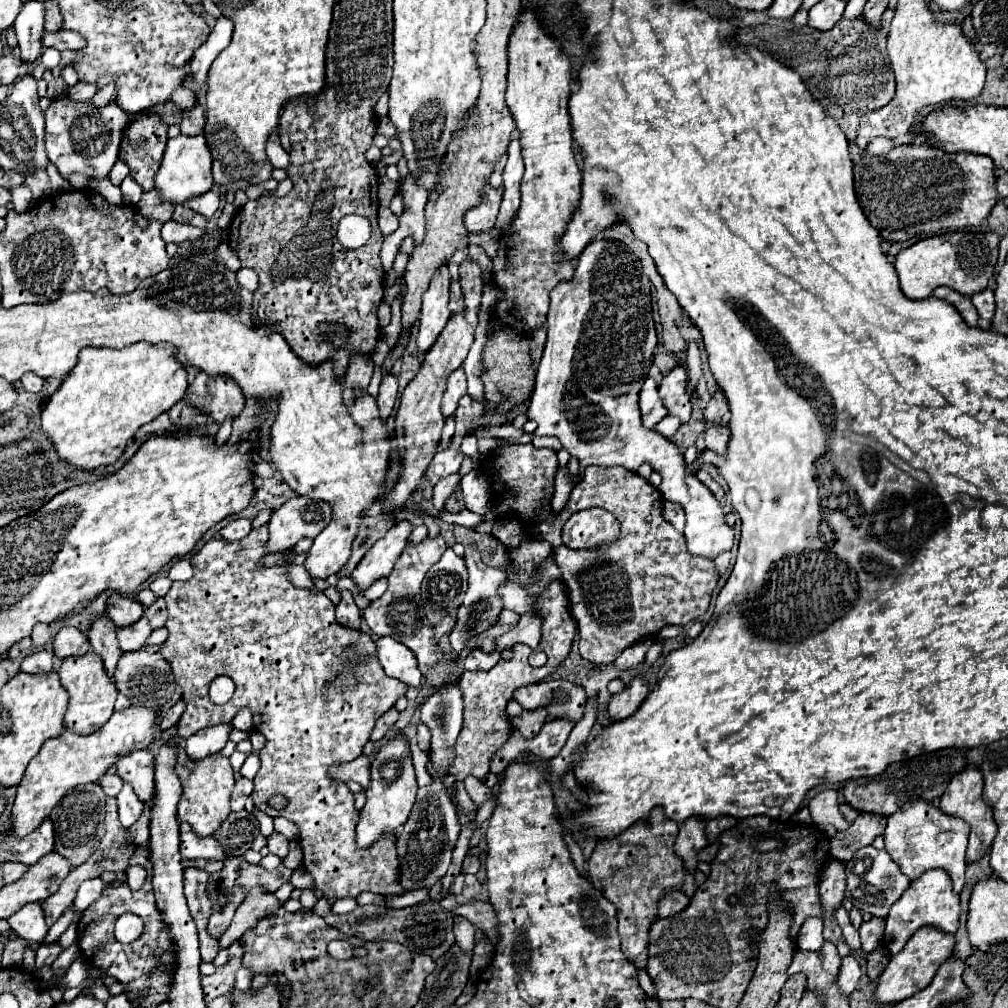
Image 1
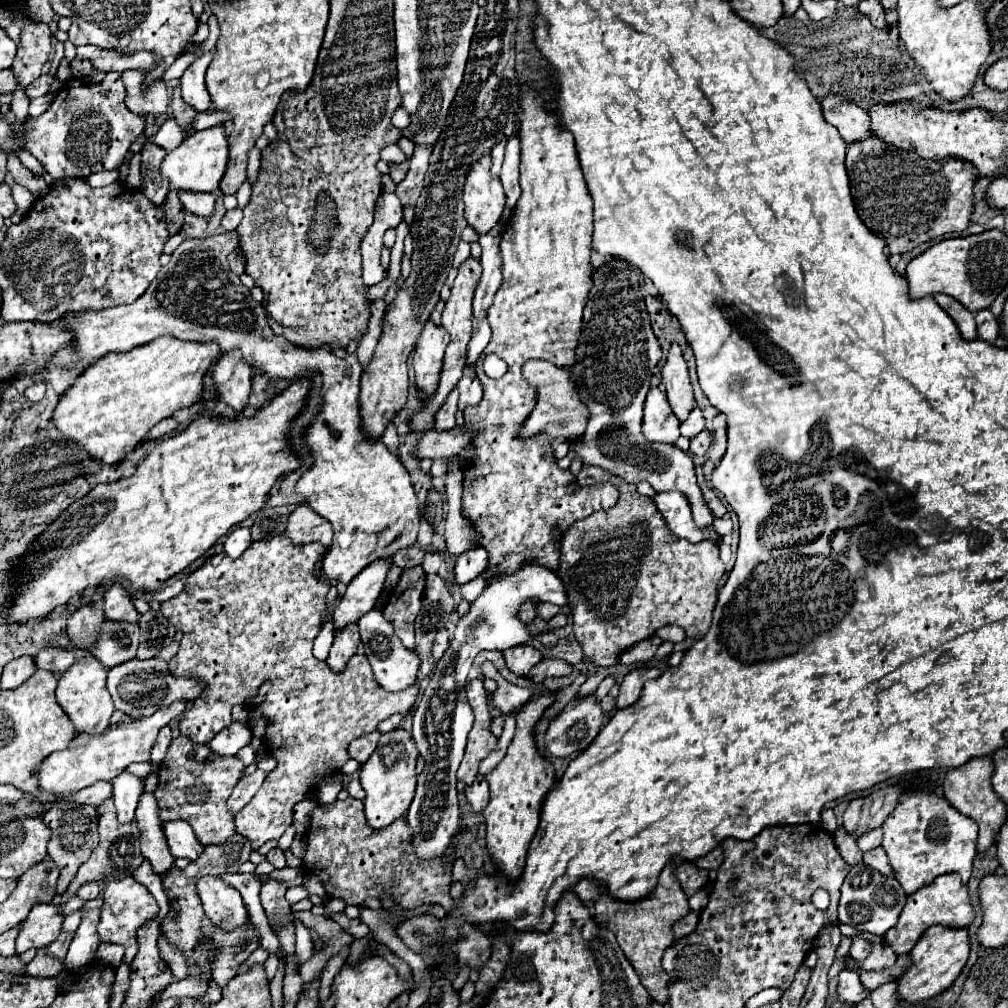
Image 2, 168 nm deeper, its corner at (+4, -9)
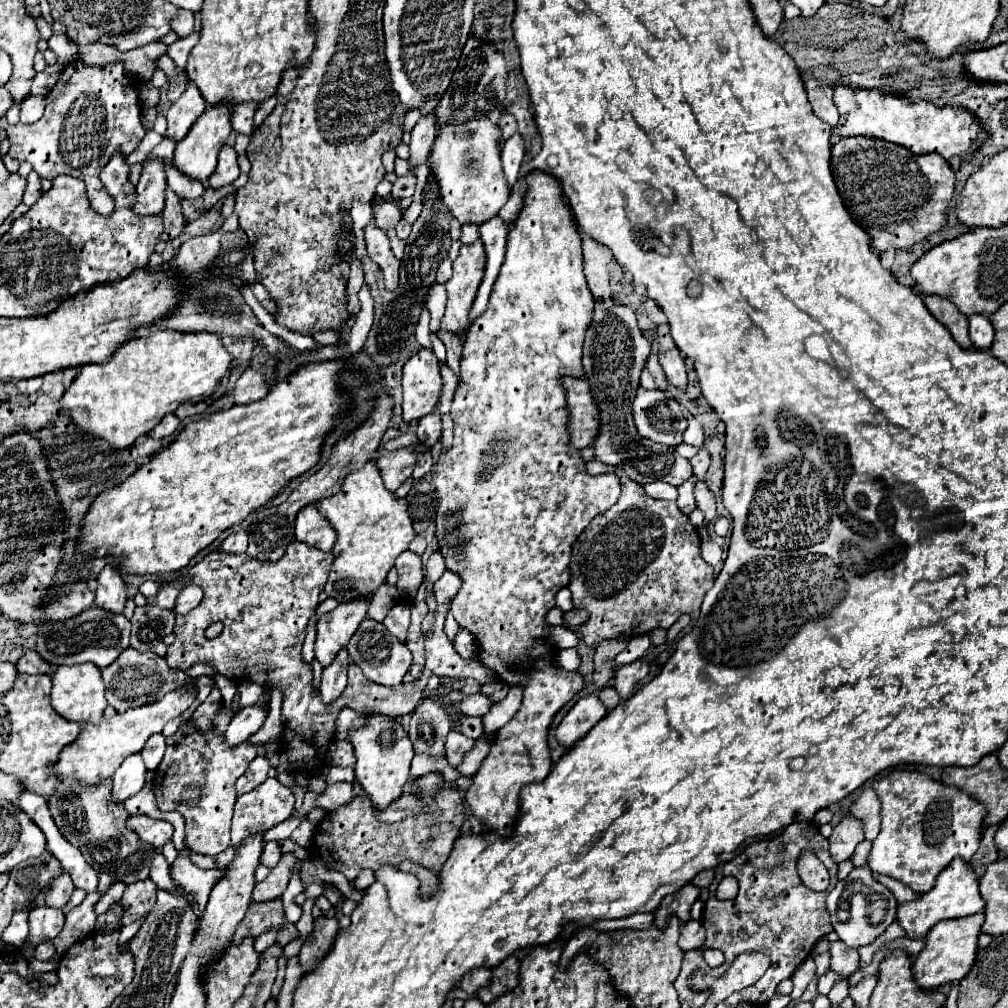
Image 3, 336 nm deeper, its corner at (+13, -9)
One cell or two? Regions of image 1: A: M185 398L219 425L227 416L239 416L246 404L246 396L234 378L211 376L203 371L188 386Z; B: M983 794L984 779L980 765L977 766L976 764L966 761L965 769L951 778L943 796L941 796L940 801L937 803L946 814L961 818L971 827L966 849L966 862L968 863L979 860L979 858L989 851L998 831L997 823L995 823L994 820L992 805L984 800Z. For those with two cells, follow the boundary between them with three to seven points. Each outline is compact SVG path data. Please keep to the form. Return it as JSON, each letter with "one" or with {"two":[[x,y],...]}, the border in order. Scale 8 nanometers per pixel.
{"A":"one","B":"one"}

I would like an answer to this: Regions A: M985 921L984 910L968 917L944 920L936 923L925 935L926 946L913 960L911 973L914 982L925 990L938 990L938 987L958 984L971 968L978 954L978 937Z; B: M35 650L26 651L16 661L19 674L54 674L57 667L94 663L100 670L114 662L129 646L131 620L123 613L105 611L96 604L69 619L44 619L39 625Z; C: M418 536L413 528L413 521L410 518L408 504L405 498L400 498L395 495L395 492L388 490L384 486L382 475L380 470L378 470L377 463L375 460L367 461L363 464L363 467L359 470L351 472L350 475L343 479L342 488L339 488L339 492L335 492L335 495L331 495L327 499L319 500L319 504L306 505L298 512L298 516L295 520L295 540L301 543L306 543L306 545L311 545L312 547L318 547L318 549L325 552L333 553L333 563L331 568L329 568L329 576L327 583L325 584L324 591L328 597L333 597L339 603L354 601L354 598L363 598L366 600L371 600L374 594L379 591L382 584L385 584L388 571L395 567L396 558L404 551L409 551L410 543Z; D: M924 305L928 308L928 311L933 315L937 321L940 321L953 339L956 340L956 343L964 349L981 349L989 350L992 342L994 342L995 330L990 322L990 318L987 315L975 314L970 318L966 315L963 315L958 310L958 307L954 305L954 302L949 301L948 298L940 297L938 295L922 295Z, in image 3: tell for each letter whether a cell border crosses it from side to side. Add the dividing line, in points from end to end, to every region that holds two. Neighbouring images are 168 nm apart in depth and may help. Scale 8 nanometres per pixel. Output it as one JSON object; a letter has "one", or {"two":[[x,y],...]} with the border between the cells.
{"A":"one","B":{"two":[[35,649],[37,654],[56,668]]},"C":{"two":[[317,504],[317,510],[327,519],[336,535],[334,544],[330,549],[331,551]]},"D":{"two":[[969,318],[968,336],[973,347]]}}

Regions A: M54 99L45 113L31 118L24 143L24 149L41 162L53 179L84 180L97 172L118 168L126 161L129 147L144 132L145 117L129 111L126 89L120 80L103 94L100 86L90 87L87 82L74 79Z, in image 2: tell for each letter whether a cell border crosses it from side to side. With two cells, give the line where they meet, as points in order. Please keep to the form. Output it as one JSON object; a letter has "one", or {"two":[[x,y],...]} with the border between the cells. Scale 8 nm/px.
{"A":"one"}

